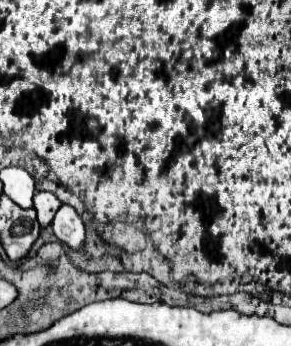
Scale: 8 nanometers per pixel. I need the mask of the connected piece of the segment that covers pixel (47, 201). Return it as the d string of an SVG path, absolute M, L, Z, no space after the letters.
M38 191L34 197L34 209L38 211L38 223L42 227L48 227L56 215L56 211L60 209L60 201L56 199L56 195L48 193L48 191Z

